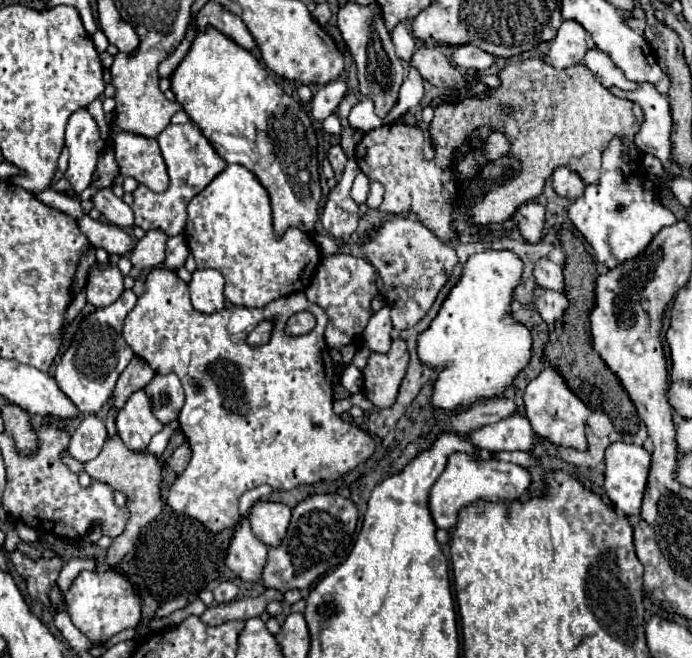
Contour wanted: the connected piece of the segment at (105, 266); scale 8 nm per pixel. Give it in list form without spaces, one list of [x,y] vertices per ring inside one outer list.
[[[96,261],[90,267],[88,281],[86,281],[88,303],[92,303],[94,307],[106,307],[114,303],[124,291],[122,281],[124,281],[124,275],[118,269],[118,265]]]

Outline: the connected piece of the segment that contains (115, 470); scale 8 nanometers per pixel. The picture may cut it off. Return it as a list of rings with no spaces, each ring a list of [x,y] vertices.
[[[112,435],[112,437],[106,437],[106,443],[100,451],[100,455],[92,461],[88,461],[86,465],[78,463],[76,459],[72,459],[68,453],[64,455],[64,463],[74,471],[74,473],[80,473],[80,471],[88,471],[92,475],[92,479],[98,479],[102,483],[108,483],[110,487],[114,489],[120,489],[126,493],[128,497],[128,503],[126,503],[126,509],[130,511],[130,523],[126,525],[126,531],[114,539],[112,547],[108,549],[108,557],[106,561],[110,565],[116,565],[134,545],[136,545],[136,539],[140,535],[140,529],[144,529],[148,523],[152,523],[164,509],[164,501],[160,497],[160,485],[162,485],[162,467],[164,463],[160,461],[160,457],[152,455],[152,453],[134,453],[130,449],[124,447],[122,439],[118,435]]]

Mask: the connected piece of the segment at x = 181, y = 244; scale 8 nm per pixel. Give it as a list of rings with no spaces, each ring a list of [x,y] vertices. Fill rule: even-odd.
[[[176,235],[168,239],[168,247],[166,247],[166,261],[164,267],[168,269],[178,269],[184,265],[186,257],[188,257],[188,245],[186,245],[186,237],[184,235]]]

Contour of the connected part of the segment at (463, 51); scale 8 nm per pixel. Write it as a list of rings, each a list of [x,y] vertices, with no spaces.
[[[460,45],[454,49],[452,61],[456,63],[456,67],[466,69],[466,71],[480,71],[480,69],[488,69],[494,63],[494,57],[474,45]]]

